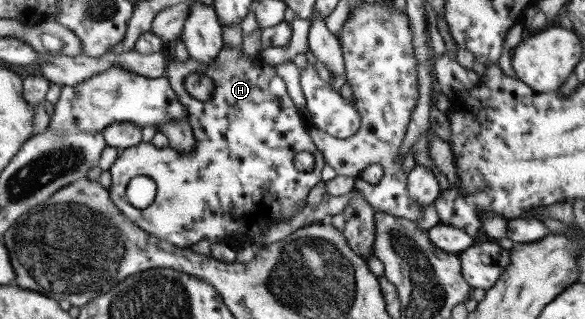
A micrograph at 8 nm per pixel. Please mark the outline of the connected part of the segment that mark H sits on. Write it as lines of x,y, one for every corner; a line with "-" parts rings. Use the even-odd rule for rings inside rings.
225,45
216,62
212,62
210,66
190,58
186,62
180,62
173,57
168,63
166,78
180,97
179,101
188,108
189,123
196,137
196,148
192,152
179,153
172,147
158,148
152,143
142,141
120,150
109,169
112,176
109,188
112,201
145,231
176,246
187,248
207,240
211,244
226,243
236,248
250,244
257,250
264,246
259,244
260,236
295,214
303,206
302,200
306,201
310,190
322,182
322,170
327,160
310,133
314,124
311,126
312,122
300,114
296,98
289,93
286,82
280,78
274,65
266,64
262,57
259,61
252,62
242,48
-
196,71
209,74
215,82
214,99
202,102
186,91
184,82
-
300,152
311,152
315,156
316,166
312,172
300,172
296,168
296,156
-
135,176
149,176
156,180
157,196
148,208
136,208
127,200
128,185

